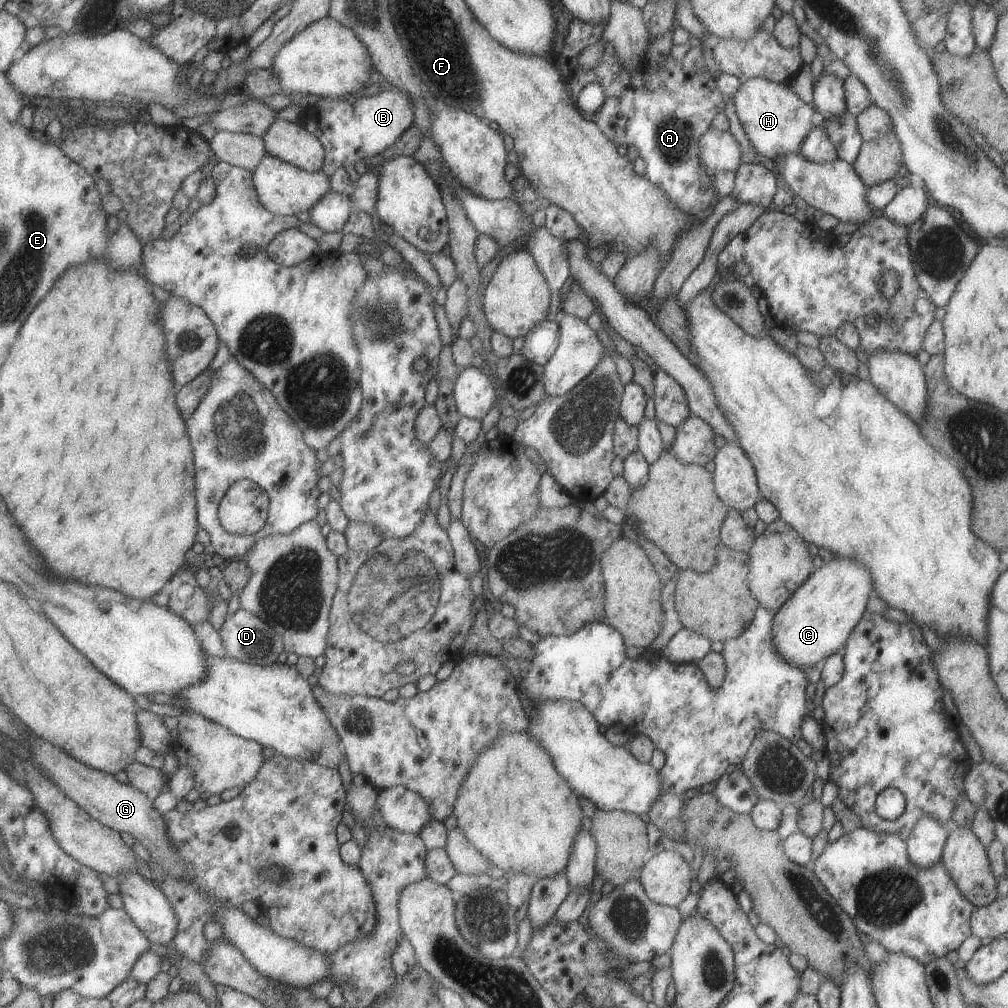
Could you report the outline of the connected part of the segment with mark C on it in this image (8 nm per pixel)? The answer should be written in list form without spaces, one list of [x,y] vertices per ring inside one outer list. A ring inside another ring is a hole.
[[[836,556],[829,562],[823,562],[815,571],[793,592],[790,598],[777,610],[773,616],[771,628],[772,640],[777,653],[793,667],[803,669],[843,649],[851,630],[859,622],[866,609],[872,586],[870,571],[864,564],[849,557]]]

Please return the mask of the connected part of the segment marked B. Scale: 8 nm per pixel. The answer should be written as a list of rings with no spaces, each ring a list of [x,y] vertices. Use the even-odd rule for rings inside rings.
[[[393,86],[387,92],[380,92],[370,98],[362,96],[349,97],[348,99],[331,99],[328,97],[321,97],[316,103],[317,116],[315,116],[315,108],[307,114],[307,130],[323,144],[327,150],[327,164],[323,171],[330,177],[337,168],[355,164],[355,162],[368,162],[373,156],[384,153],[394,146],[401,136],[416,122],[416,107],[414,99],[401,91],[399,88]]]

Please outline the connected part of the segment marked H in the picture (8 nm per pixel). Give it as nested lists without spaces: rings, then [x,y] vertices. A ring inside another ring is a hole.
[[[752,77],[739,83],[735,93],[731,95],[735,115],[757,154],[774,162],[785,153],[799,153],[804,136],[813,127],[811,116],[814,109],[811,104],[804,104],[791,86],[785,83],[770,82],[762,77]]]

